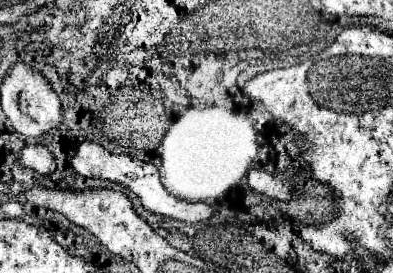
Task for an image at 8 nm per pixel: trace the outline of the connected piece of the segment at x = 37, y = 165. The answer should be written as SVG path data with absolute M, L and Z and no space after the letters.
M28 145L18 153L18 163L24 169L32 169L38 175L50 175L56 169L56 161L52 153L44 145Z

